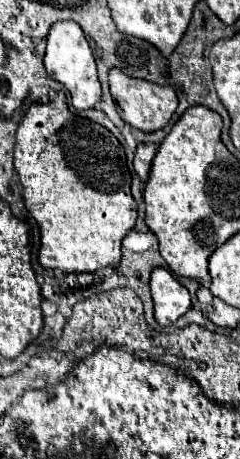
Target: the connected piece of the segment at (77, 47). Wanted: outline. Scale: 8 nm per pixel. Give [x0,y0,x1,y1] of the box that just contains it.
[44,21,100,109]

